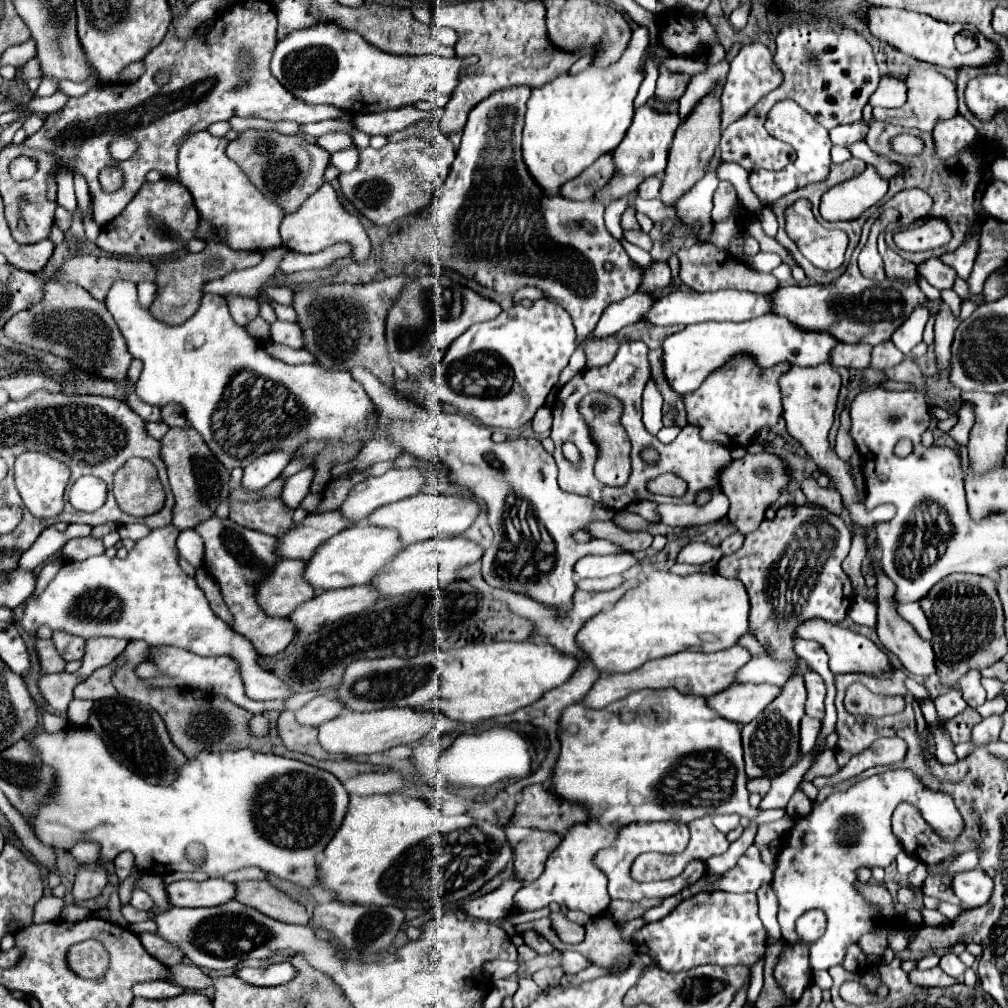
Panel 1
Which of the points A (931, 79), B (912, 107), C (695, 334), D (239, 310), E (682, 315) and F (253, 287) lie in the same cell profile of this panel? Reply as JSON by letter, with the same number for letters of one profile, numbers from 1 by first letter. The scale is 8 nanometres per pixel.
{"A":1,"B":1,"C":2,"D":3,"E":4,"F":5}

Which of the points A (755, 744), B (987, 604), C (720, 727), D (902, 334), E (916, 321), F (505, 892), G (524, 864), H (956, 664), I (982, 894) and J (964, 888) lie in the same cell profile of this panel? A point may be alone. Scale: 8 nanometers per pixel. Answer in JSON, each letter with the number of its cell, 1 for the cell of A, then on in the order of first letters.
{"A":1,"B":2,"C":3,"D":4,"E":4,"F":5,"G":6,"H":2,"I":7,"J":7}

